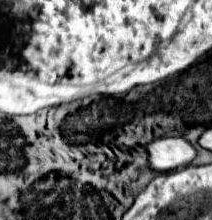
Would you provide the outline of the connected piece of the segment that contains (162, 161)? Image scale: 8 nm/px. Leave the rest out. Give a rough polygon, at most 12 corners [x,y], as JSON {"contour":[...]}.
{"contour":[[183,137],[147,145],[149,167],[157,173],[189,165],[195,147]]}

